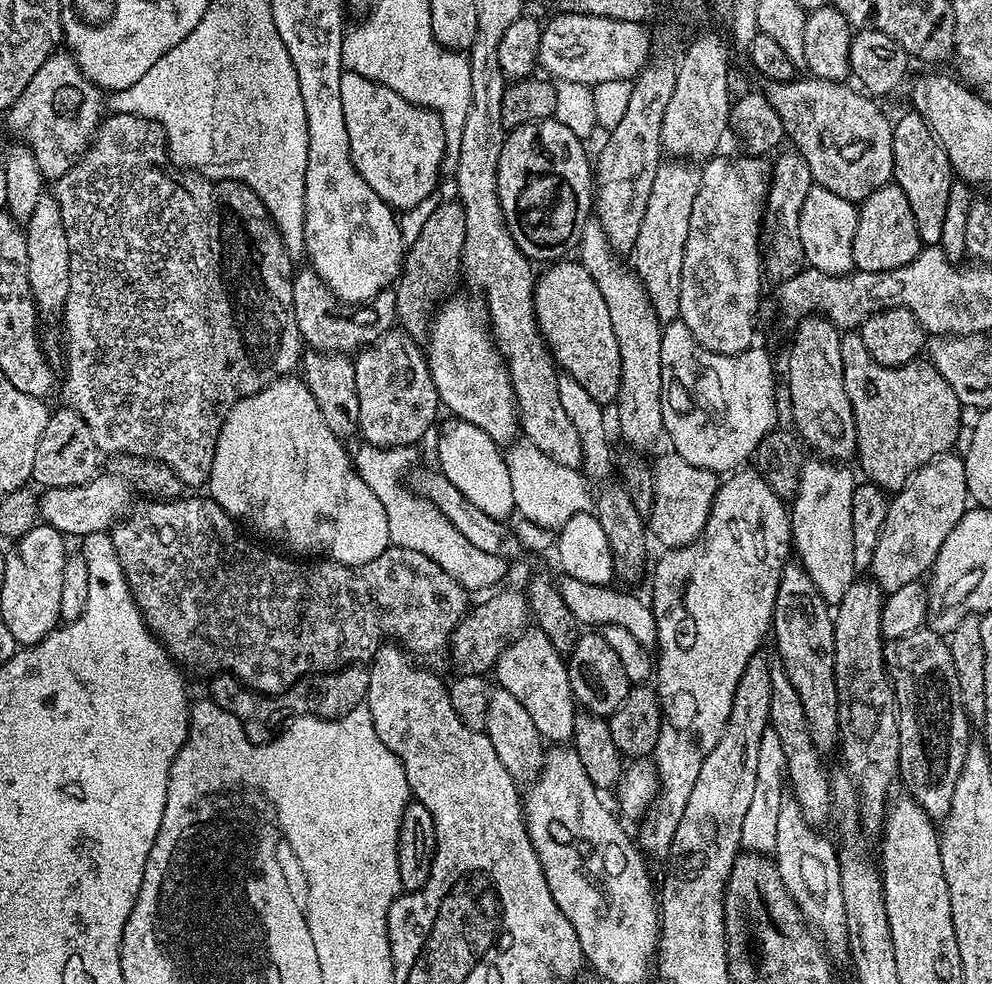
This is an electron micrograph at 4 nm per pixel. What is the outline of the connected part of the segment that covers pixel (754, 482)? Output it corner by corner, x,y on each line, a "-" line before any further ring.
733,471
725,479
729,480
717,487
708,521
699,538
684,548
667,549
652,576
650,605
657,622
658,645
654,687
660,699
662,726
654,753
660,791
639,825
638,847
648,858
667,857
674,842
674,830
678,830
678,822
682,822
682,810
686,810
690,790
694,790
694,782
698,782
702,762
706,762
706,754
718,746
718,738
722,738
722,730
726,730
734,690
738,690
738,678
742,678
746,662
761,651
764,636
766,640
769,635
774,598
778,598
778,582
782,570
790,562
792,522
785,501
774,494
759,472
744,471

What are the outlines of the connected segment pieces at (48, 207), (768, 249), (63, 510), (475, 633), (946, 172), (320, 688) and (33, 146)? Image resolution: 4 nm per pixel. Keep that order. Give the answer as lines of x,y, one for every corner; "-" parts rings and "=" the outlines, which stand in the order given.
40,195
38,206
34,206
34,214
30,214
26,222
24,237
30,290
36,311
41,317
59,317
70,294
70,242
66,242
66,226
62,226
62,210
58,210
55,195
=
795,150
781,151
777,160
773,161
772,179
769,180
768,196
765,200
762,215
762,232
764,249
762,262
765,273
783,282
798,272
804,262
804,251
798,235
799,219
806,196
814,186
810,168
805,160
=
97,474
82,486
65,488
45,488
39,493
40,520
54,530
63,532
65,537
83,538
95,532
108,532
120,523
122,517
133,507
134,488
125,477
119,474
104,476
=
518,589
495,591
488,600
476,605
460,620
451,636
449,657
462,676
481,676
489,673
496,665
511,640
521,636
531,619
530,607
525,595
=
915,110
908,113
892,125
894,142
894,182
902,186
902,194
910,201
910,210
914,210
914,222
918,226
918,238
921,245
939,245
942,238
942,225
946,218
946,198
950,198
950,186
954,183
954,173
946,158
946,150
934,138
926,122
=
350,664
346,668
337,668
334,672
326,672
323,674
313,675
311,678
305,678
287,692
281,692
279,696
273,698
265,696
262,692
254,692
249,690
245,685
241,684
236,676
227,674
217,674
207,681
208,692
211,703
222,706
222,710
226,710
230,714
234,714
234,718
238,718
238,722
242,722
242,730
248,739
253,742
267,742
281,731
282,723
280,719
291,721
297,716
321,716
324,720
337,720
339,716
350,714
350,710
361,707
367,701
368,691
370,690
370,674
368,668
364,664
=
57,50
50,54
50,58
46,58
46,62
42,62
42,66
38,66
38,74
30,78
26,90
22,90
22,94
18,94
16,101
8,107
6,119
9,130
16,135
15,139
28,145
32,157
38,162
40,175
45,181
55,182
63,178
87,152
105,115
105,93
98,85
84,77
71,52

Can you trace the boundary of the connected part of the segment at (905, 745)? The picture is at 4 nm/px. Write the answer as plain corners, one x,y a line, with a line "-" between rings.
925,626
914,630
914,634
906,634
906,638
898,638
897,640
887,641
884,645
884,664
888,668
888,677
892,679
892,688
896,692
896,708
900,711
898,718
898,730
900,731
900,774
899,779
904,780
907,795
918,802
918,806
922,806
922,810
926,810
926,814
933,818
943,818
947,816
950,810
950,804
954,802
954,785
958,782
958,774
962,772
962,762
966,758
966,750
970,743
968,737
968,728
970,729
970,721
968,715
964,712
962,706
962,698
958,690
958,674
954,674
954,658
950,658
950,650
948,649
947,639
941,633
933,632
931,627

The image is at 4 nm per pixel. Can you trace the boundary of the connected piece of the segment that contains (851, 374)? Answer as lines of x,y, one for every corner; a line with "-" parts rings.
845,331
840,341
846,394
854,410
855,459
860,460
860,468
868,475
865,477
871,483
877,484
885,493
895,494
907,484
918,469
925,468
934,457
953,447
952,443
960,436
962,405
958,402
958,394
950,390
950,382
946,382
946,378
942,378
942,374
938,374
936,367
927,359
917,358
897,368
882,366
874,362
874,358
870,358
870,350
866,350
859,331

